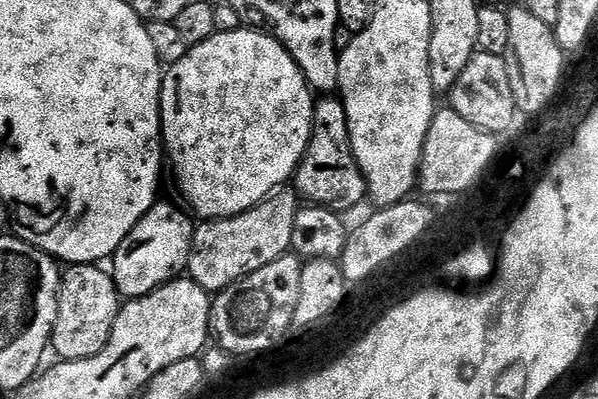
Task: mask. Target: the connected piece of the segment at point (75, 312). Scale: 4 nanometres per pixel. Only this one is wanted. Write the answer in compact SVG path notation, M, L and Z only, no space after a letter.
M74 263L64 268L51 340L52 354L57 354L58 360L83 361L87 357L95 357L95 353L107 345L107 337L111 337L123 297L117 292L112 274L103 268L92 263Z

